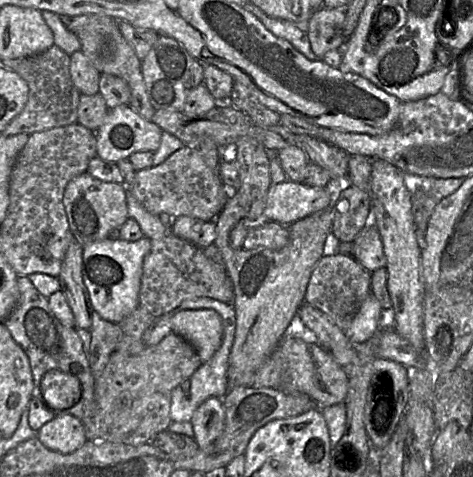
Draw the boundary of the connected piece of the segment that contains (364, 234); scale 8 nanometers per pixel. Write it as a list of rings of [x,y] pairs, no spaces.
[[[368,224],[354,241],[354,258],[369,272],[386,267],[382,237],[375,224]]]

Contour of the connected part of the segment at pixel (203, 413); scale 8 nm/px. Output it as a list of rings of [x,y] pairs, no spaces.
[[[210,397],[200,404],[190,420],[194,440],[200,449],[206,448],[222,434],[225,426],[225,410],[222,399]]]

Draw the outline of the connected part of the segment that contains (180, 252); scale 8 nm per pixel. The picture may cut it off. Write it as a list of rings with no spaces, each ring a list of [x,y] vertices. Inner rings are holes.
[[[169,234],[162,239],[151,239],[151,249],[143,263],[139,291],[140,305],[156,318],[172,315],[186,301],[208,297],[232,304],[233,285],[224,265],[205,254],[205,249]]]

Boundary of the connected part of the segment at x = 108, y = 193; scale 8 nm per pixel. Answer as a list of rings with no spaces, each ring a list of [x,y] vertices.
[[[85,172],[66,186],[63,203],[70,230],[81,244],[88,245],[107,238],[111,231],[121,228],[129,219],[126,185],[104,182]]]

